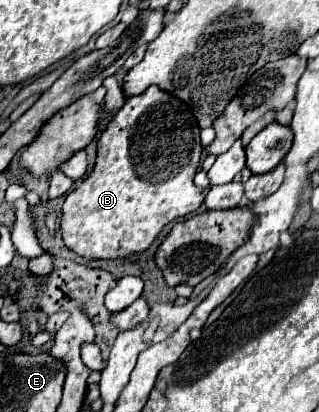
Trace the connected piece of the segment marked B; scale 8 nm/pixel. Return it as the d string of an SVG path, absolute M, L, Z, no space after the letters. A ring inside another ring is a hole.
M151 86L145 92L127 98L99 138L93 172L65 198L61 232L67 248L83 258L125 258L147 250L163 226L195 212L203 204L205 198L201 188L193 184L199 158L199 124L185 102L159 86Z

